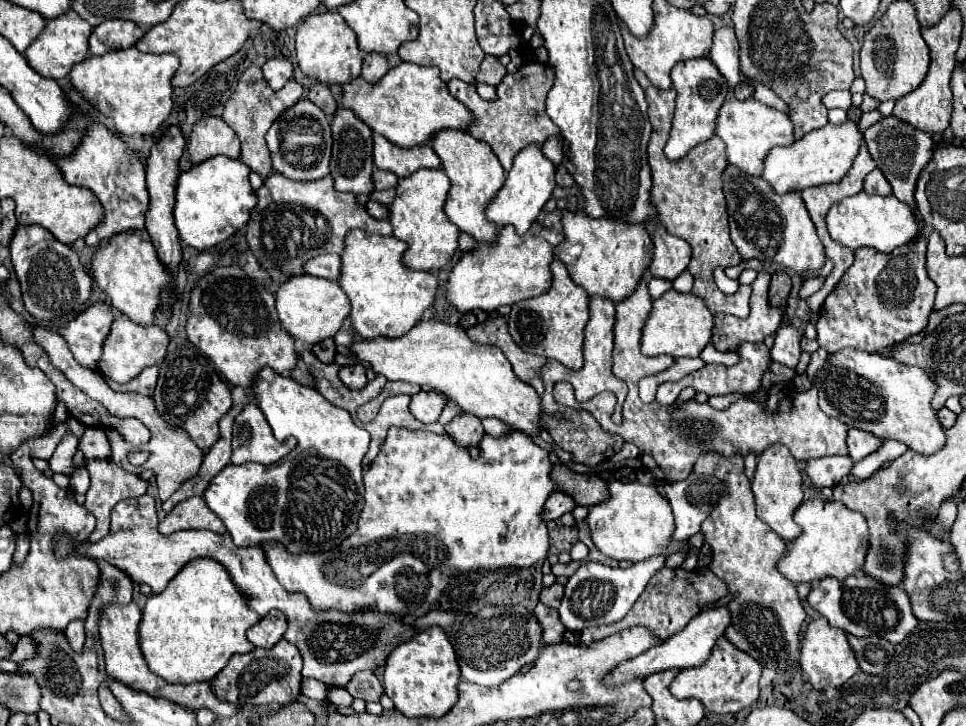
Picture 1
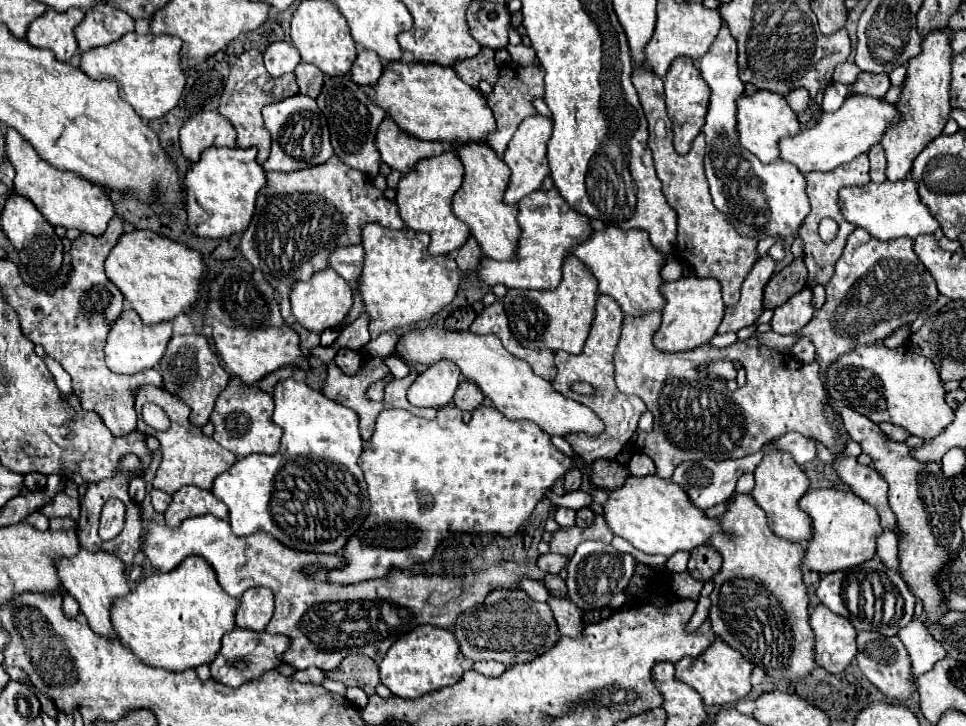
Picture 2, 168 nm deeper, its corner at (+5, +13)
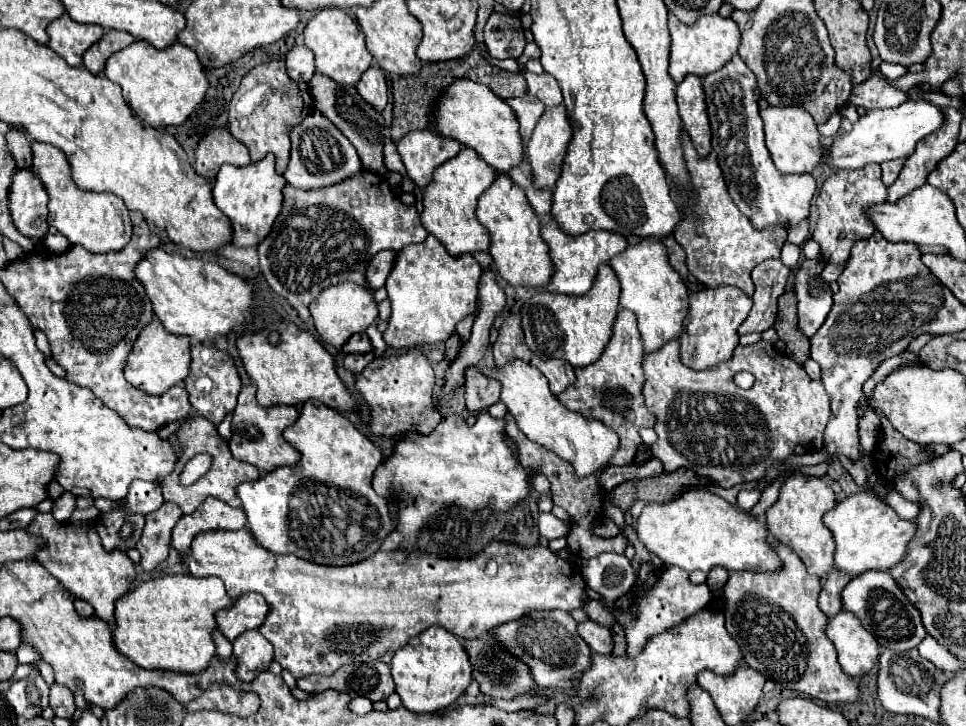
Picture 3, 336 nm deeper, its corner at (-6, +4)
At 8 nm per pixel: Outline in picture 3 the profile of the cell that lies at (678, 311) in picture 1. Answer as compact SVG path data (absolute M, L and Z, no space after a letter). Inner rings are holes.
M719 286L719 288L703 288L699 292L689 294L689 314L685 330L679 338L681 344L681 362L695 370L705 370L731 358L733 348L739 344L737 328L747 318L751 310L751 298L745 296L735 286Z

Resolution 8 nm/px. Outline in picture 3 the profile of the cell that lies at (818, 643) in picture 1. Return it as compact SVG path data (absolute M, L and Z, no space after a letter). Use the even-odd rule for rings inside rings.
M841 610L827 622L827 636L833 642L839 664L845 674L861 678L867 674L879 656L879 646L875 636L863 628L855 614Z

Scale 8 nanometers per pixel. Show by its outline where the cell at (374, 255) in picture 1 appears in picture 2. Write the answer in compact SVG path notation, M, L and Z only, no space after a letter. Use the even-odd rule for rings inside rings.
M366 225L362 229L362 245L366 251L360 279L360 295L370 315L370 333L380 335L398 331L440 313L458 293L460 273L452 255L432 257L428 253L430 237L414 229L392 231L382 225Z

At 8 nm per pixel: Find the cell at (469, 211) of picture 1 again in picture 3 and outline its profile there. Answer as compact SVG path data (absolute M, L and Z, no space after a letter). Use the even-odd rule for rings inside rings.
M497 172L495 182L479 196L477 218L487 228L491 236L489 254L493 256L493 266L497 274L511 286L545 286L553 274L549 248L539 234L539 218L531 208L525 190L519 188L509 174Z

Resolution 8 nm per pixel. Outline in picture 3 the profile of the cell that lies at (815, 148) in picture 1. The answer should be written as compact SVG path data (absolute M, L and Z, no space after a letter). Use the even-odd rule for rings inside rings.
M903 102L897 108L891 110L869 110L859 120L853 124L849 132L837 134L829 152L825 154L825 164L833 170L855 170L863 168L869 162L887 162L895 158L907 158L915 152L915 146L921 138L927 134L939 130L943 124L943 114L941 108L929 104L929 102Z

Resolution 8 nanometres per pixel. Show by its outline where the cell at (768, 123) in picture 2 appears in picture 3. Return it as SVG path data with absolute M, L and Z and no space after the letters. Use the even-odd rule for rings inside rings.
M767 106L759 114L763 120L763 128L765 128L765 146L779 172L783 174L811 172L821 164L823 146L819 142L817 124L811 118L811 114L807 114L807 110L803 110L801 106L785 106L785 108Z

